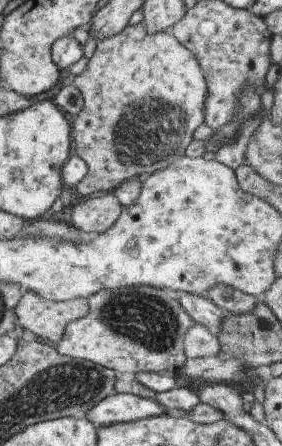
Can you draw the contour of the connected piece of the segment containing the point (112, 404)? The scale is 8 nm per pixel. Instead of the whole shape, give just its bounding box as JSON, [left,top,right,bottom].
[84,392,164,429]

